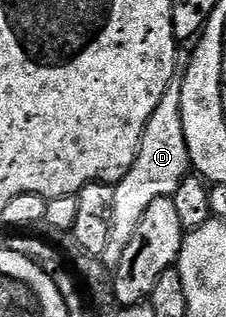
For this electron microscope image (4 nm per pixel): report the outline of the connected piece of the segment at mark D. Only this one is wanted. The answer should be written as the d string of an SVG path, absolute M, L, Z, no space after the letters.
M176 74L172 82L168 82L164 98L160 98L156 114L148 118L148 126L144 130L136 154L136 162L128 170L128 174L124 174L124 178L114 185L112 226L108 234L108 246L104 246L104 254L101 257L104 266L112 270L117 268L120 258L124 258L124 249L128 247L128 242L132 242L132 234L136 234L136 226L140 226L140 218L144 218L144 210L148 210L149 204L156 202L156 198L173 196L191 168L188 142L184 138L182 77Z

